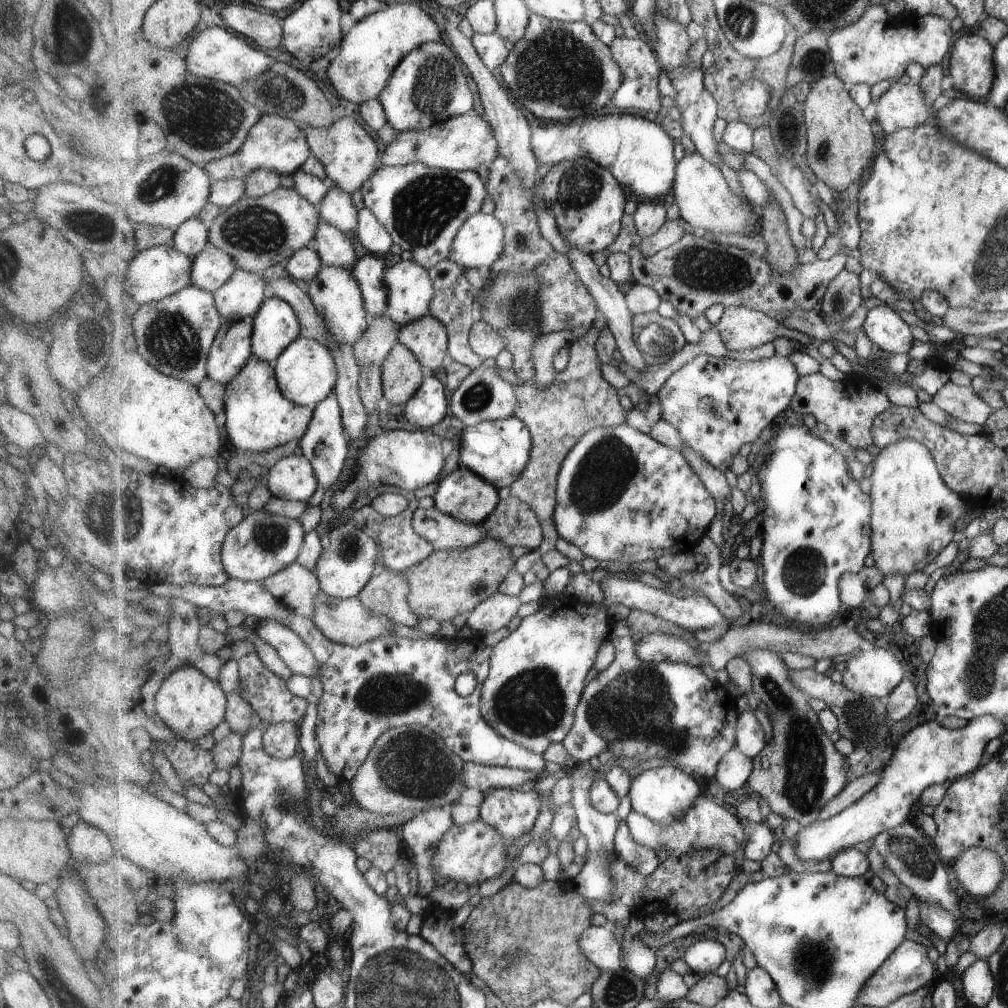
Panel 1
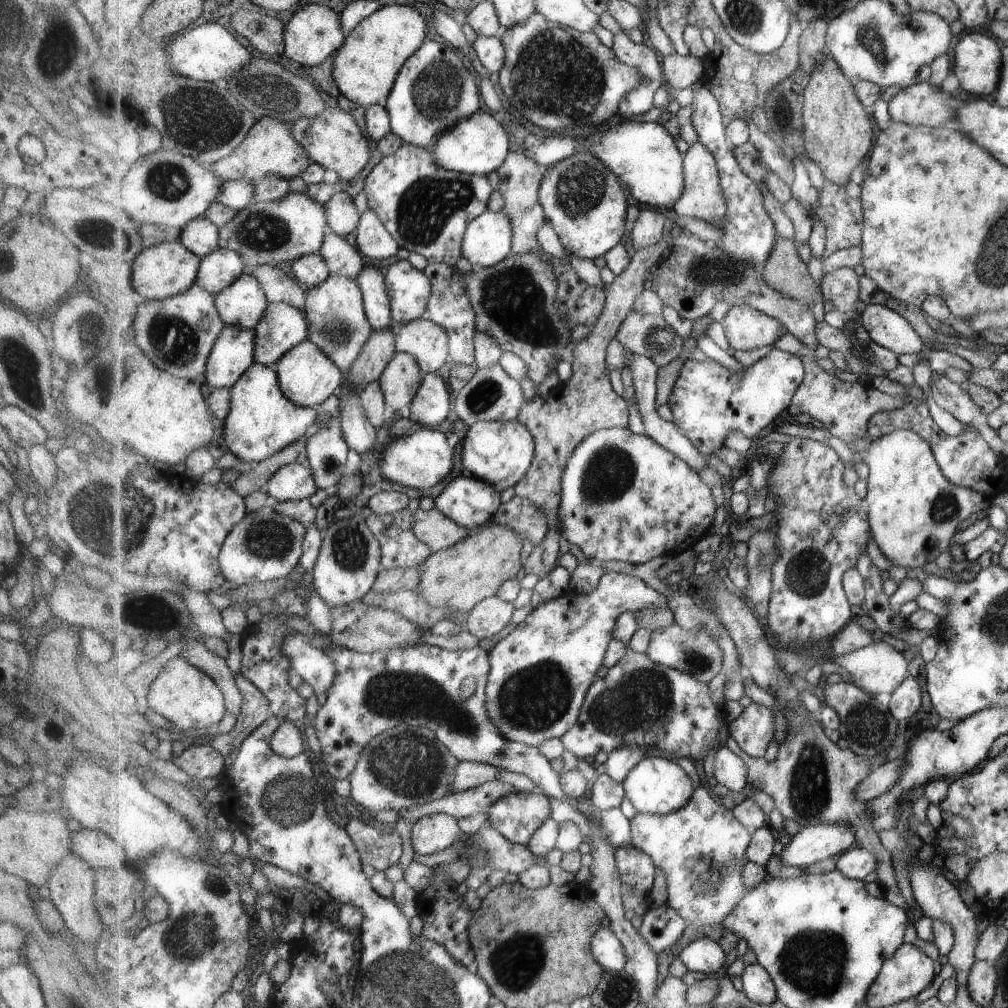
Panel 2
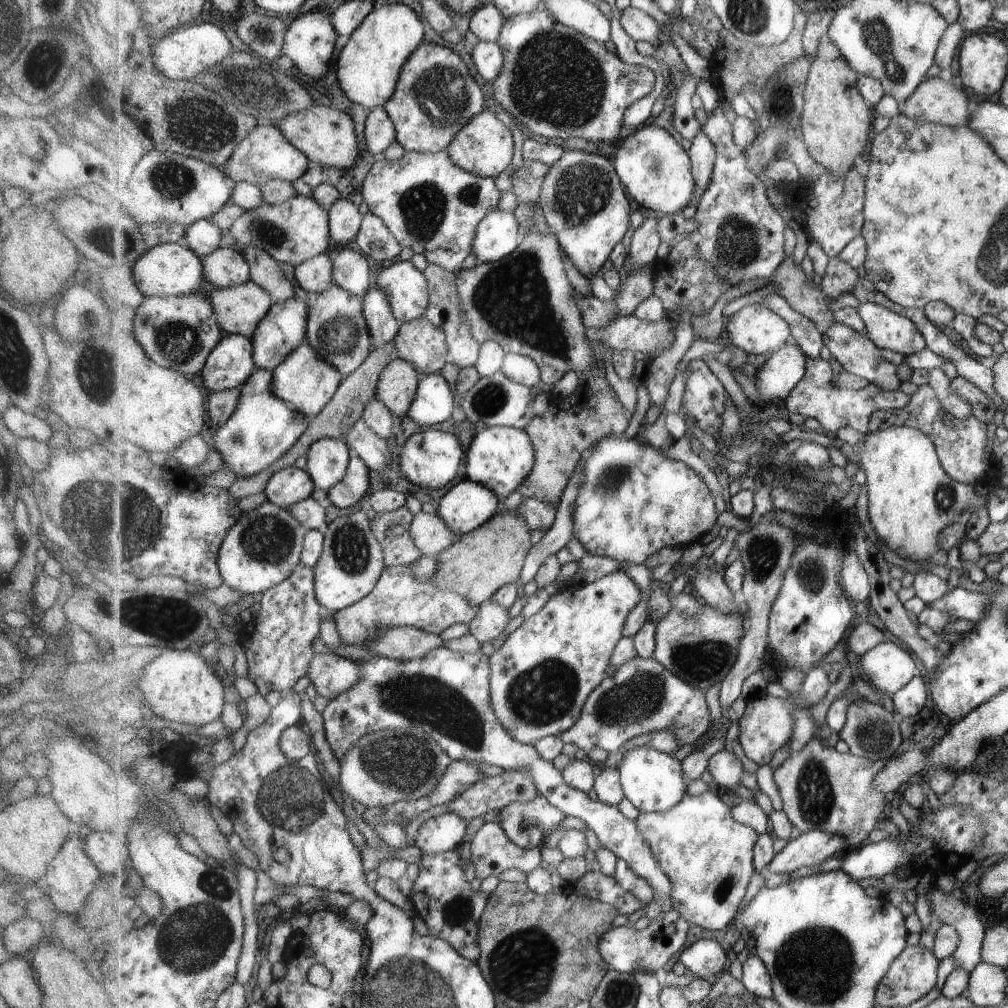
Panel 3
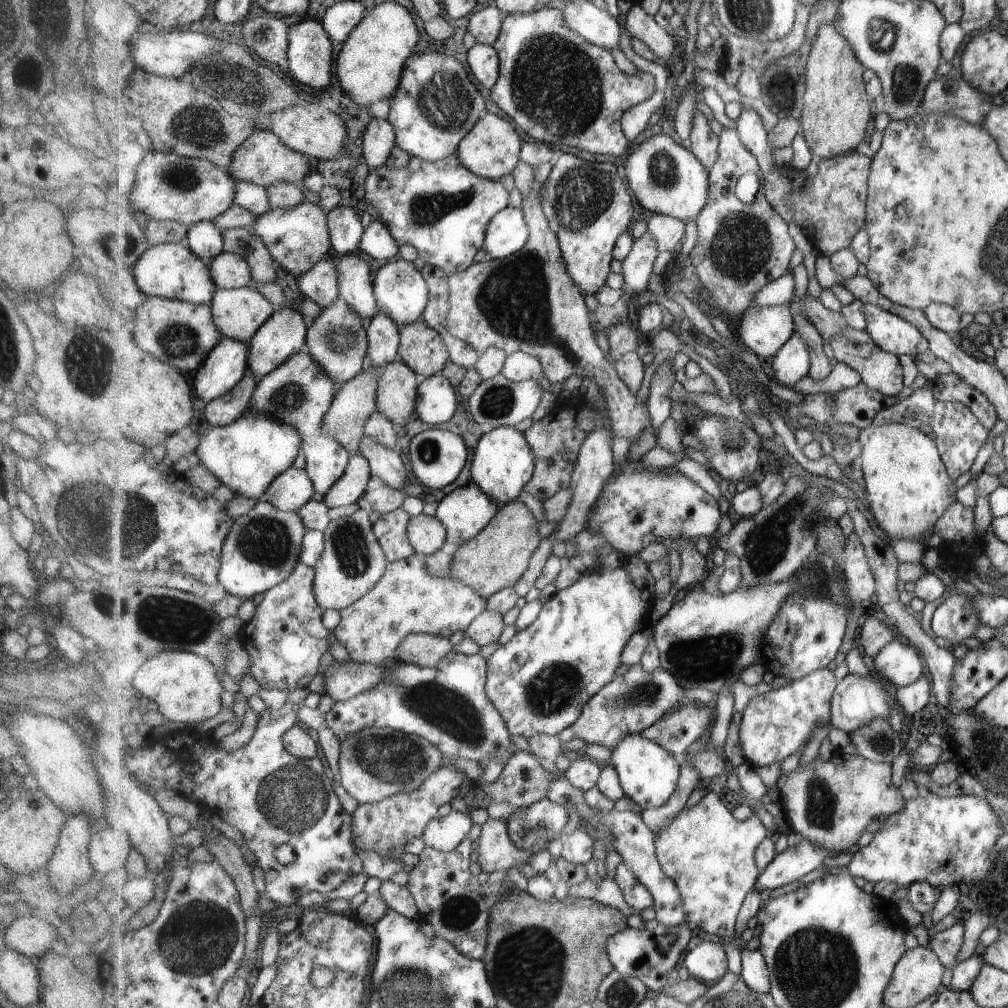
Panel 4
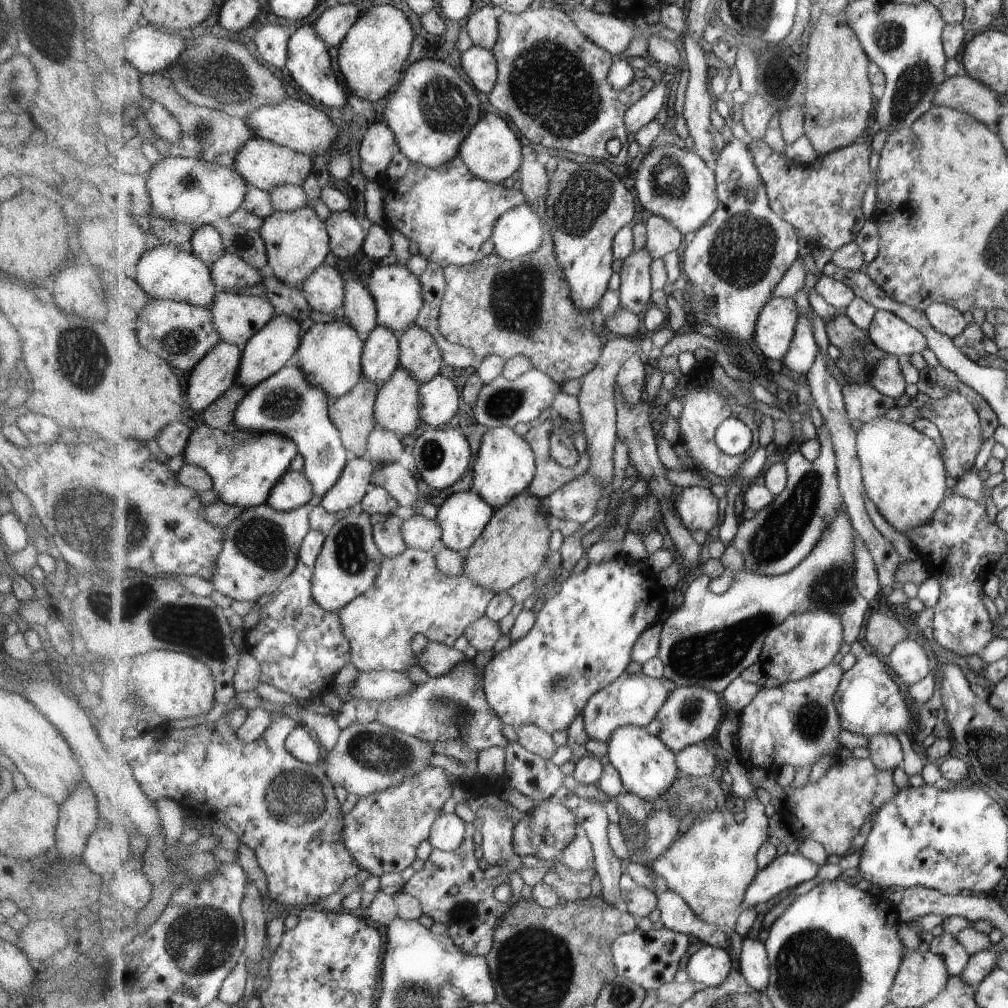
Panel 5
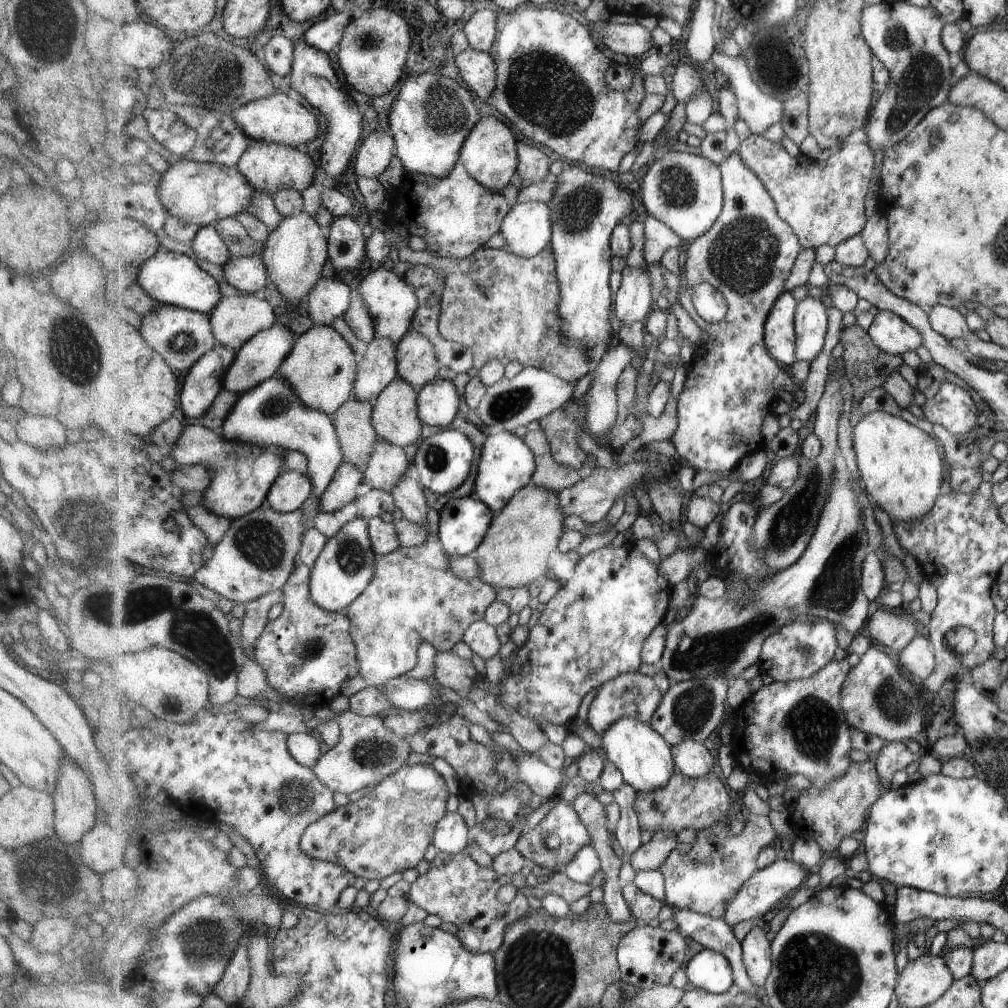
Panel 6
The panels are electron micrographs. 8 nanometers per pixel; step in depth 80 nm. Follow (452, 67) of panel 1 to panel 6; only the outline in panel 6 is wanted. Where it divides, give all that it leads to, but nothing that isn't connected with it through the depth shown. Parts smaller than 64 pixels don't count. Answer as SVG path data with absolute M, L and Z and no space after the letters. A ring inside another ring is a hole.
M427 70L407 77L392 101L388 119L396 142L396 155L411 173L442 177L449 175L460 160L463 143L484 116L473 102L471 92L439 72Z

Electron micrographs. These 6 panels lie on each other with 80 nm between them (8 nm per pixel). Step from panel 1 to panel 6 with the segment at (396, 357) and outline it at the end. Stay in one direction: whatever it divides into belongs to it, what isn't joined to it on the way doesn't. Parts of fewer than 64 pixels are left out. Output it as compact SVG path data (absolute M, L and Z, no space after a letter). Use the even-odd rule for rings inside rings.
M397 377L374 402L372 420L379 439L400 447L421 438L423 421L419 418L418 390Z

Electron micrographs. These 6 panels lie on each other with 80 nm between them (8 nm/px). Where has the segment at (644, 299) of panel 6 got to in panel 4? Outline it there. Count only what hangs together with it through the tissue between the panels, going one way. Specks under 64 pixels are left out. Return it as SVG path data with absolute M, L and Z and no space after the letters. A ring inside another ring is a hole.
M648 230L638 239L634 239L629 256L625 259L625 268L623 268L623 276L625 276L625 284L622 290L635 294L646 292L649 288L649 280L653 274L653 264L659 256L659 247L655 240L654 234Z

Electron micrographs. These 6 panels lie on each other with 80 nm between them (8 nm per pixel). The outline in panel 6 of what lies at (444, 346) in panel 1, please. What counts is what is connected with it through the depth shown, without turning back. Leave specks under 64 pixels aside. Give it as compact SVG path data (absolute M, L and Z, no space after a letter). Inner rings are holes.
M415 330L397 344L398 377L417 390L437 380L441 362L432 340Z

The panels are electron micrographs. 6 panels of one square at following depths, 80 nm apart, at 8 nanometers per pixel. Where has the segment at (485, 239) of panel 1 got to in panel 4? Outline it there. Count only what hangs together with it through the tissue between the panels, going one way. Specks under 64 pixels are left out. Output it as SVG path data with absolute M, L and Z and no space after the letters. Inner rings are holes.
M507 207L490 220L483 250L486 259L504 259L522 250L530 239L523 208Z

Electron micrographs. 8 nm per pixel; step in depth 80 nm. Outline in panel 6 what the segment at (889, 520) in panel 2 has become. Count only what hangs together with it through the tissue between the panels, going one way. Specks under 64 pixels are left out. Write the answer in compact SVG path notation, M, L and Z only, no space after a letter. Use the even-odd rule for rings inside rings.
M871 411L861 416L853 429L853 449L856 454L856 465L860 472L860 478L864 482L864 489L876 501L876 504L886 512L893 521L913 523L922 519L928 512L934 509L937 499L946 490L943 482L942 451L938 440L928 436L913 424L909 424L903 418L895 417L891 413Z

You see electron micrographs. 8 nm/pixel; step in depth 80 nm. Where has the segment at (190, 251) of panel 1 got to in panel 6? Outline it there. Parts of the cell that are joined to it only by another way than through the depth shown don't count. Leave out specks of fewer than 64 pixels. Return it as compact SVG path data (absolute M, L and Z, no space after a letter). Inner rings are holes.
M214 225L203 227L192 242L194 254L199 259L225 266L232 257L226 241Z

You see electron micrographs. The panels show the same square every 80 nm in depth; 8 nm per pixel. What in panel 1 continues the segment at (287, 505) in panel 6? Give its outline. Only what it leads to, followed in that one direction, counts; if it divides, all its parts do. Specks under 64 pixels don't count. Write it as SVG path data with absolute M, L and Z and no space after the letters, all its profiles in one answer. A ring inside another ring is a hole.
M290 455L269 468L267 486L275 497L307 502L317 492L318 476L304 455Z

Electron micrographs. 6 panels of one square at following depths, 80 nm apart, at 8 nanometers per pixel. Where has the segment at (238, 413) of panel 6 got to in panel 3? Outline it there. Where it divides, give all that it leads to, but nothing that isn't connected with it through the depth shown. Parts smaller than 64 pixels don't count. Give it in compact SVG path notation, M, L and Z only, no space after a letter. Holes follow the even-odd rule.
M308 342L294 350L274 371L275 392L294 410L309 415L312 420L326 407L335 396L343 380L342 372L329 364ZM323 437L323 440L316 440L308 447L306 469L314 478L317 488L330 491L345 476L349 460L349 446L345 441L335 440L335 437Z

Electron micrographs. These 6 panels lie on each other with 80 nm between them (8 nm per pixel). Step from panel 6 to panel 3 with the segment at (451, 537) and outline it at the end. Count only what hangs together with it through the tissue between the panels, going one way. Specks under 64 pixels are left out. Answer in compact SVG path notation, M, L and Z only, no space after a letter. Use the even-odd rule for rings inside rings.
M466 477L440 498L437 513L456 532L457 539L459 539L462 534L479 529L500 511L502 511L502 504L498 494L487 485L479 484Z

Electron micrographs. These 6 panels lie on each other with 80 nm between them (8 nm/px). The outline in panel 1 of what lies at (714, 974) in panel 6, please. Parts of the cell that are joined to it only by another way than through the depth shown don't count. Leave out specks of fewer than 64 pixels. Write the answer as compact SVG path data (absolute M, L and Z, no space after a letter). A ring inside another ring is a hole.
M699 940L684 953L684 960L691 972L699 975L711 975L727 958L725 946L715 940Z

